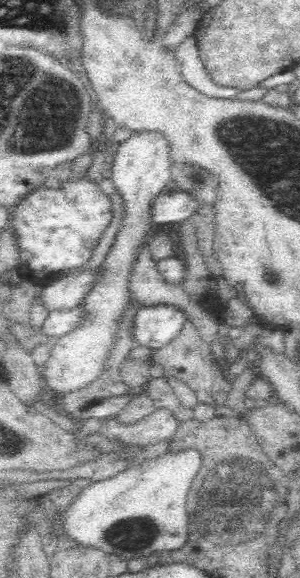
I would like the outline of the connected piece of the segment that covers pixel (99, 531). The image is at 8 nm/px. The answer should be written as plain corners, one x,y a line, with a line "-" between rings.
184,447
180,451
167,451
165,454
144,460
140,464
125,467
117,475
94,481
85,488
72,504
65,516
64,527
68,534
84,546
95,546
106,552
117,554
127,561
131,558
148,558
150,554
166,553
184,549
189,541
189,512
187,502
189,490
202,468
202,451
197,447

